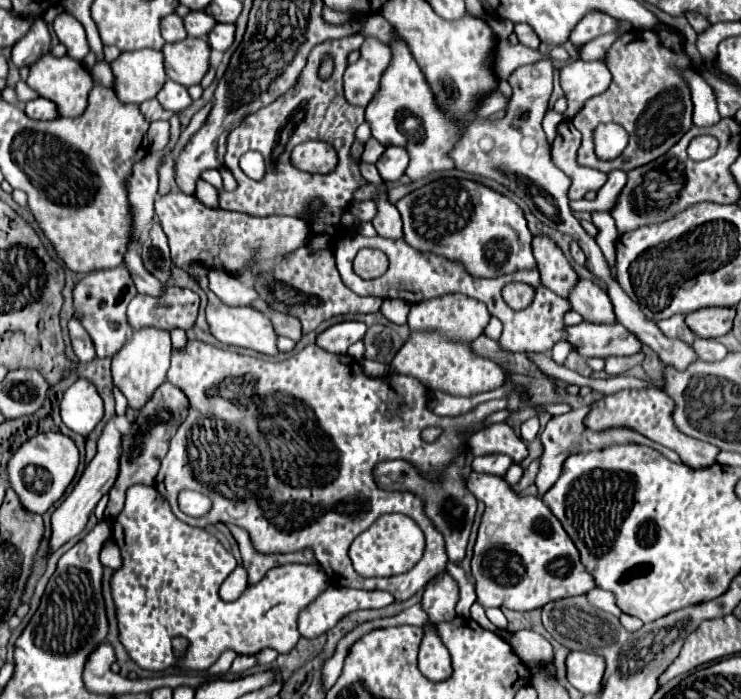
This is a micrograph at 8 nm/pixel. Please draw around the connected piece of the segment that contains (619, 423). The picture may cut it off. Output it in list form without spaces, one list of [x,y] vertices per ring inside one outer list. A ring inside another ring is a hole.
[[[658,386],[640,388],[640,390],[620,390],[620,392],[602,396],[596,402],[592,402],[592,408],[584,418],[584,424],[586,424],[586,428],[590,428],[594,432],[602,432],[602,430],[610,430],[610,428],[630,428],[634,432],[640,432],[642,436],[680,454],[682,462],[692,468],[706,468],[710,464],[714,464],[716,454],[720,450],[716,446],[710,446],[708,442],[700,442],[700,440],[690,438],[690,436],[682,434],[680,430],[676,430],[676,424],[672,419],[674,408],[674,401]]]

